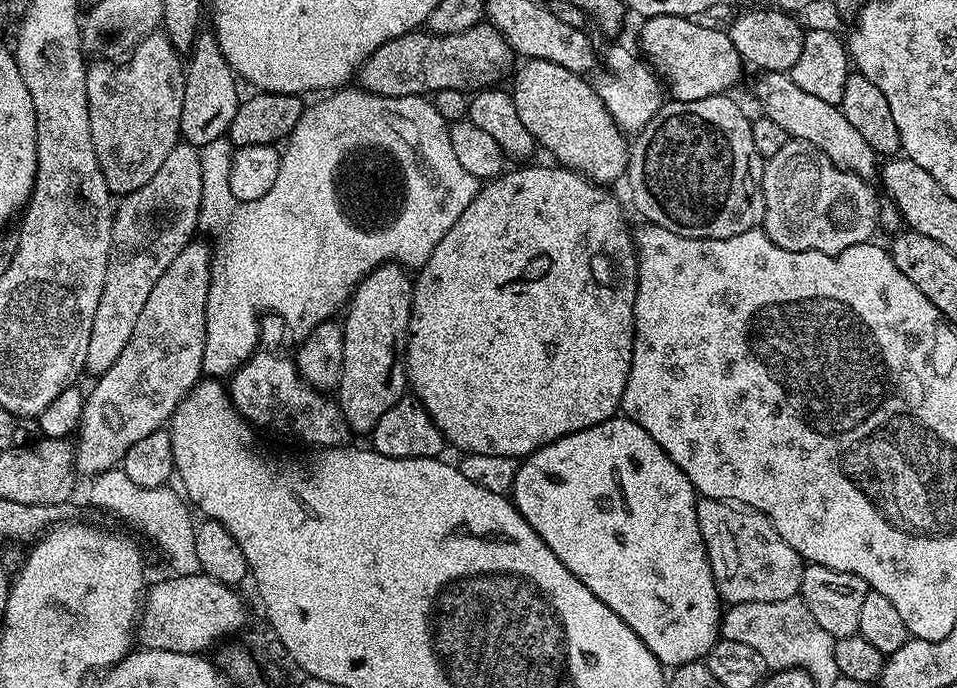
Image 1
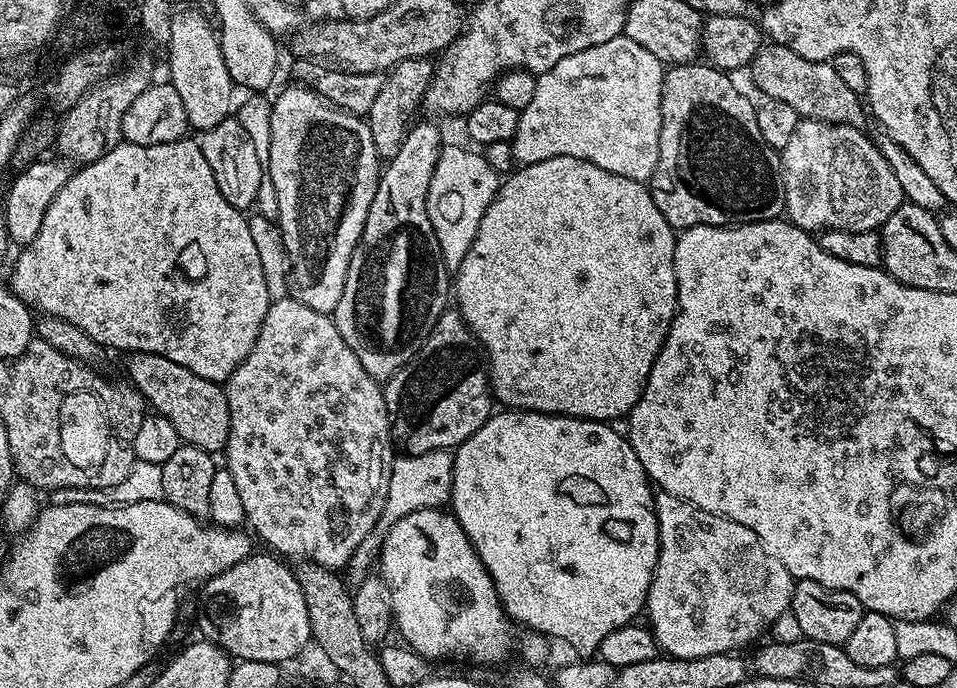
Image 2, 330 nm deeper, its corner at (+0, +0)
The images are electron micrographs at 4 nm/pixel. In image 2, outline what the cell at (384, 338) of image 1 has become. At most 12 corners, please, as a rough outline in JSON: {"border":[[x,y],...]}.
{"border":[[439,130],[383,165],[334,313],[387,382],[450,304]]}

